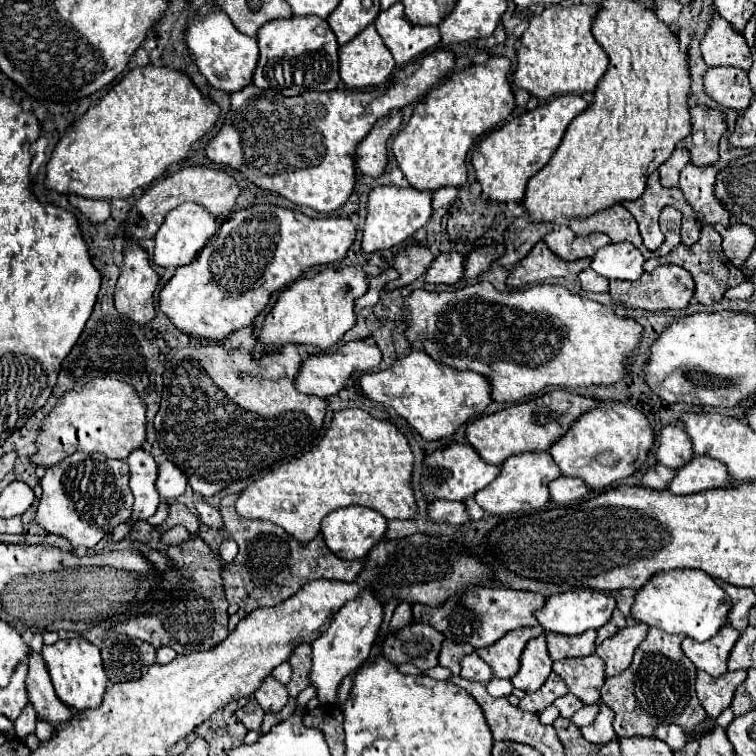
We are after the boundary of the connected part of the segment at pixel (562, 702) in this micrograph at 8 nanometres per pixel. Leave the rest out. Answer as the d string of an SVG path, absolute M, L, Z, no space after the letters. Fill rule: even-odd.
M567 694L567 696L557 698L557 700L553 702L553 706L559 708L559 712L561 712L563 718L571 718L579 708L583 708L581 700L579 700L577 696L573 696L573 694Z

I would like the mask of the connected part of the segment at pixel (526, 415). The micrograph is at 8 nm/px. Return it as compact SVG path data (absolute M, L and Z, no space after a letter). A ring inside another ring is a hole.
M551 390L551 392L545 392L543 396L537 396L535 400L531 398L523 404L517 404L469 422L465 430L465 438L467 438L467 444L471 444L487 464L499 466L505 458L513 454L521 454L527 450L545 450L569 430L571 422L579 414L583 414L585 410L591 410L595 404L597 402L591 398L569 394L565 390Z

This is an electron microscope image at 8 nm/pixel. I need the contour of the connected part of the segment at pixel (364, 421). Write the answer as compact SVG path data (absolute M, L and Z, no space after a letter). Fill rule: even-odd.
M359 408L341 410L333 414L325 436L313 450L249 484L239 494L235 508L241 518L269 520L307 544L317 536L321 520L329 512L353 504L377 510L389 520L413 518L417 506L409 486L411 470L413 454L407 438L391 422L377 420Z

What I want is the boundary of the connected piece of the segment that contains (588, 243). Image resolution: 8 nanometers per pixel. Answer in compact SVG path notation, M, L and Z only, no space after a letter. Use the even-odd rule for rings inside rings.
M563 222L561 226L557 226L555 230L551 230L545 238L543 238L545 242L547 242L547 246L557 254L557 256L561 256L561 258L565 258L565 260L579 260L579 258L593 258L593 254L601 248L601 246L607 246L611 240L609 240L609 236L605 236L605 234L589 234L589 236L577 236L577 234L573 234L573 230Z

